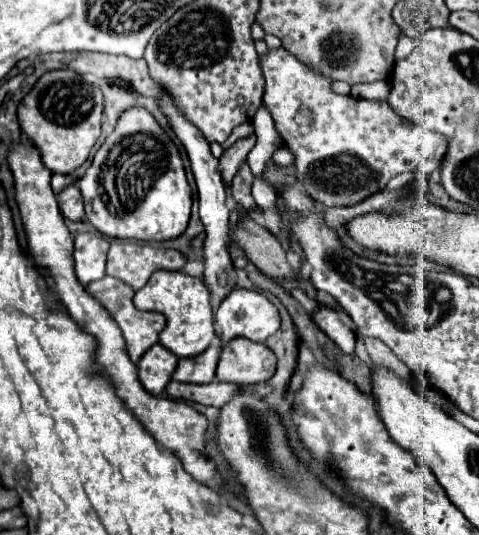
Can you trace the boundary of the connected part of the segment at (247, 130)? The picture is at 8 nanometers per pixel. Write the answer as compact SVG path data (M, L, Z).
M243 124L239 128L235 128L235 132L231 132L231 136L227 138L227 142L223 142L223 148L229 148L233 142L237 142L239 138L247 138L253 134L253 124Z

